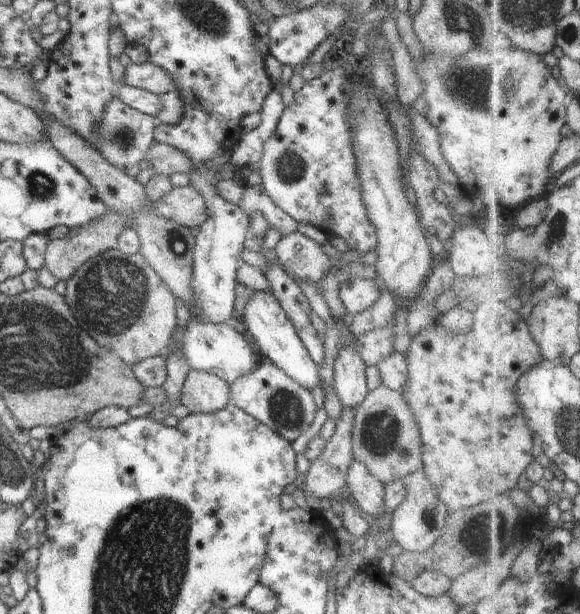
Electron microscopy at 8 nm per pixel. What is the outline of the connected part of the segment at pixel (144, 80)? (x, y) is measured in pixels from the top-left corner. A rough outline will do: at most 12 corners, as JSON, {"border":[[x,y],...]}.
{"border":[[149,61],[125,68],[124,82],[157,95],[178,90]]}

